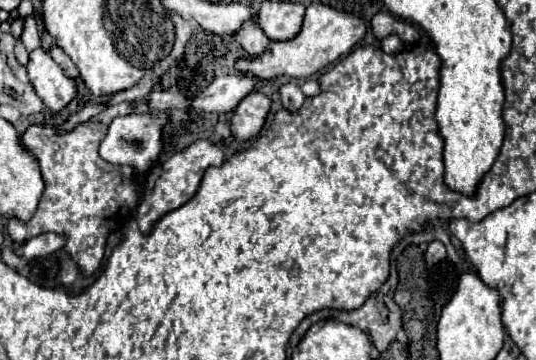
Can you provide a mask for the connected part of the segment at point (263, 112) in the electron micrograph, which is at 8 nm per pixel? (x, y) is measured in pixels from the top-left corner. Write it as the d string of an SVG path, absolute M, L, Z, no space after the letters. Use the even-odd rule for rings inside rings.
M253 91L251 95L247 95L233 111L231 133L235 135L235 139L247 141L255 137L261 131L269 109L271 109L271 99L267 95L259 91Z

